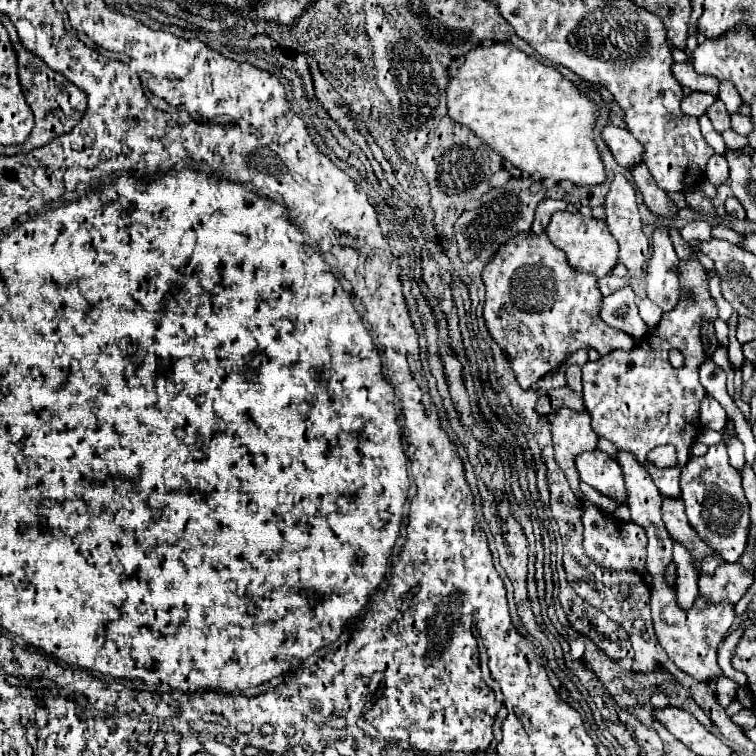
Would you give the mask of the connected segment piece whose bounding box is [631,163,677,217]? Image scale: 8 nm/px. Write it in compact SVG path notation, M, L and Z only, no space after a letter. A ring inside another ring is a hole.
M637 163L637 167L631 167L631 175L635 185L639 187L641 195L643 195L643 203L649 207L649 211L657 213L657 215L675 215L677 207L667 199L665 191L661 191L655 183L655 179L651 177L651 173L647 171L645 163Z

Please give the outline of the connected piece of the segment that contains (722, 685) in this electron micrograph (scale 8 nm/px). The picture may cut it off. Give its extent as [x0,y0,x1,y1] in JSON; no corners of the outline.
[716,674,737,708]

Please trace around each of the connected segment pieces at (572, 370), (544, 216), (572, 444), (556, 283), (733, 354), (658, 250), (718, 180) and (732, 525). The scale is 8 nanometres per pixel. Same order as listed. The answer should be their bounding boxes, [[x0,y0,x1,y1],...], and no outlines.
[[567,367,581,395],[531,199,567,233],[549,407,597,502],[483,233,635,389],[729,315,743,369],[647,225,681,311],[705,155,729,185],[681,443,749,563]]

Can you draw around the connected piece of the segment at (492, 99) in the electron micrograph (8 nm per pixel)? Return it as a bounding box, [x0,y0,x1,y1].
[447,43,605,185]

